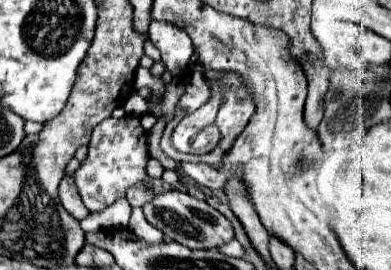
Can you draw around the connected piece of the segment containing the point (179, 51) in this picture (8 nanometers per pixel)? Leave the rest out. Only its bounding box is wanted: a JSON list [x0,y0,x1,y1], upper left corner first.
[147,19,193,75]

